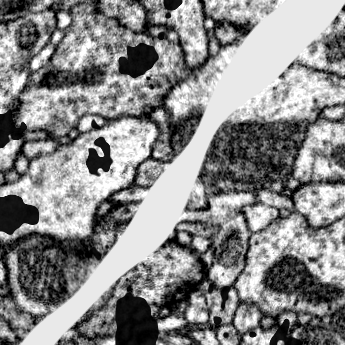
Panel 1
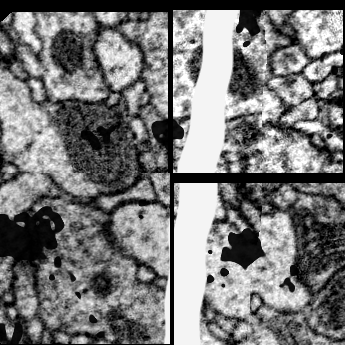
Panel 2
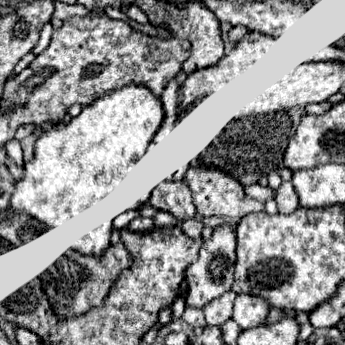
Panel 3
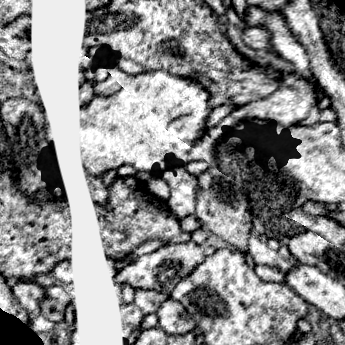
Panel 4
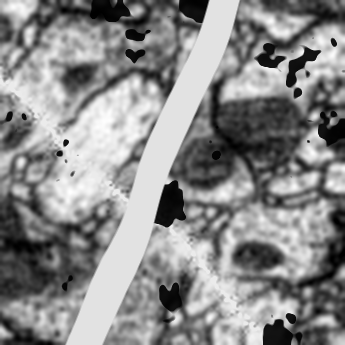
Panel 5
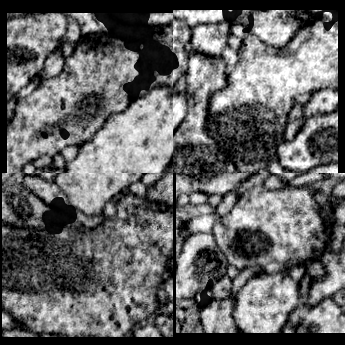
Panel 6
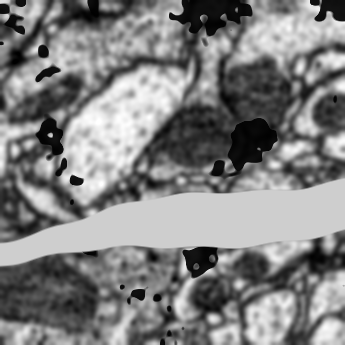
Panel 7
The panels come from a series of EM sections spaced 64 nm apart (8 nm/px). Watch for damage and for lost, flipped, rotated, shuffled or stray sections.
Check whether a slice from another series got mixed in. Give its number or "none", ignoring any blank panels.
none

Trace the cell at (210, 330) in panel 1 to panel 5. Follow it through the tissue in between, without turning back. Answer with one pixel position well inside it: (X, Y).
(225, 333)

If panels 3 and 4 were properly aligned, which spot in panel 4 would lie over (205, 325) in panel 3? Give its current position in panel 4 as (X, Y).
(128, 302)

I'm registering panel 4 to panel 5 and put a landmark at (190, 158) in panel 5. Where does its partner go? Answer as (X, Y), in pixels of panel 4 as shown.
(215, 177)

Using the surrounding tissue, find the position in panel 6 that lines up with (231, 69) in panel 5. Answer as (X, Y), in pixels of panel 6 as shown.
(216, 79)

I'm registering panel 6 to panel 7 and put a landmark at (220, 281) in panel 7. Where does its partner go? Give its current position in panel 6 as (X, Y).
(214, 255)

